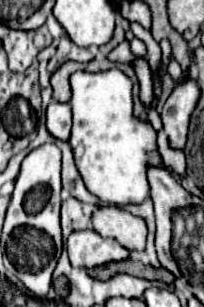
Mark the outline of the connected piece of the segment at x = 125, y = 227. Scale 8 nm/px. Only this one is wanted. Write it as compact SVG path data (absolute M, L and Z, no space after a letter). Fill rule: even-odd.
M116 205L98 207L92 215L92 227L102 237L112 237L132 253L140 253L146 247L146 219L128 213Z

